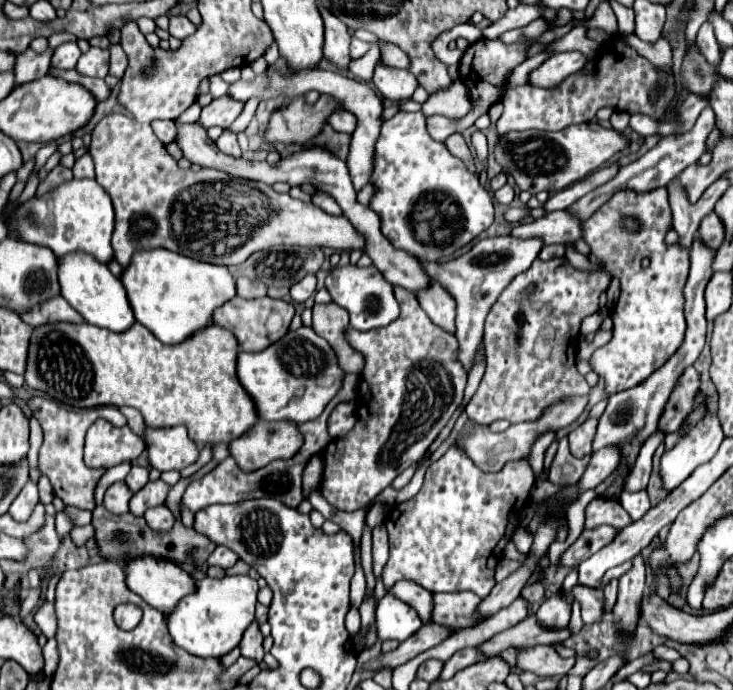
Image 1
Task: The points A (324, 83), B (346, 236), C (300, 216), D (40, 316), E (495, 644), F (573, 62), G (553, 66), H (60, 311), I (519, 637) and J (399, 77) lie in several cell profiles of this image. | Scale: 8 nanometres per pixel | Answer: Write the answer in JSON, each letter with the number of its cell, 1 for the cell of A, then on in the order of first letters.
{"A":1,"B":2,"C":2,"D":3,"E":4,"F":5,"G":5,"H":3,"I":4,"J":6}

